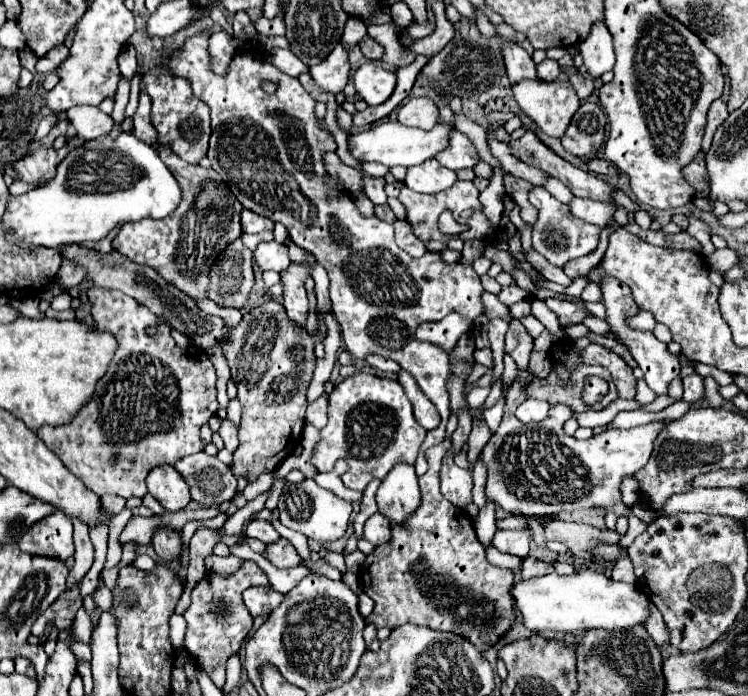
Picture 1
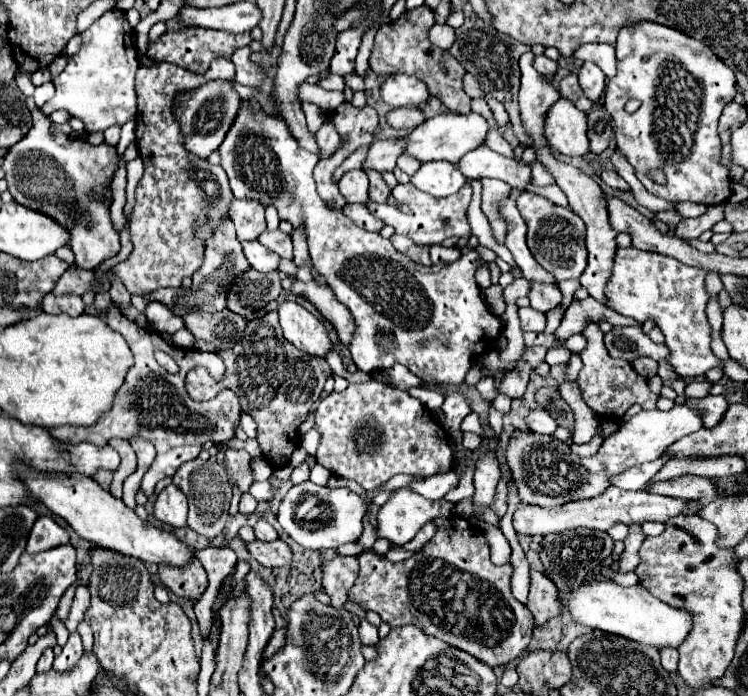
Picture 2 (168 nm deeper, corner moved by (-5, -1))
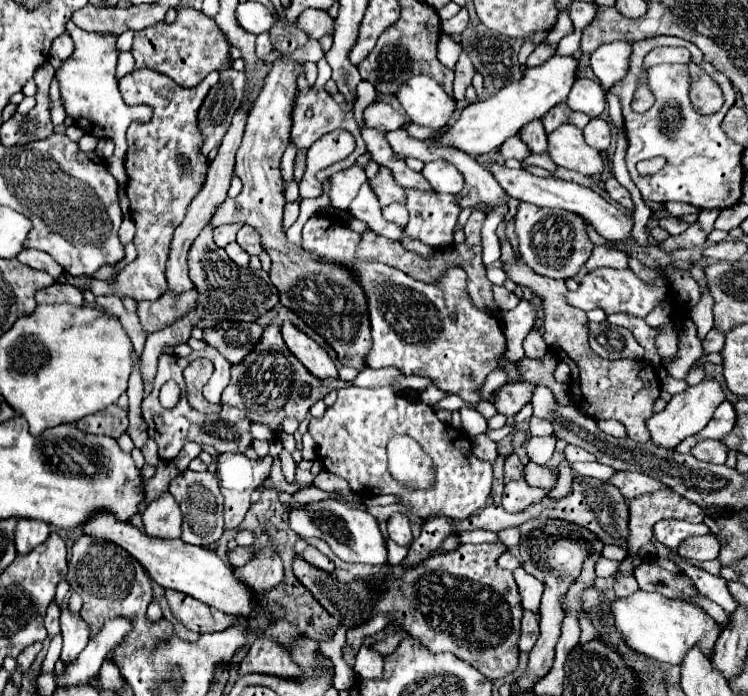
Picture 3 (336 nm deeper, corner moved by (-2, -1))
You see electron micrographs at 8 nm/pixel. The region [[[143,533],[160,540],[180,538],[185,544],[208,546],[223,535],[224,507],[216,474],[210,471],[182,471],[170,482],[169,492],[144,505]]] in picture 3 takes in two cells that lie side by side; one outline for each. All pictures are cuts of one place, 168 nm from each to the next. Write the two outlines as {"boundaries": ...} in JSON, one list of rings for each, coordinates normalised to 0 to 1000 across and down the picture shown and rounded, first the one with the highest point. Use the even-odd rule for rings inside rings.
{"boundaries":[[[[243,677],[227,693],[226,707],[242,734],[242,777],[258,784],[278,784],[298,769],[299,728],[289,681],[281,677]]],[[[227,707],[193,726],[189,740],[191,766],[214,776],[230,776],[242,769],[242,734]]]]}

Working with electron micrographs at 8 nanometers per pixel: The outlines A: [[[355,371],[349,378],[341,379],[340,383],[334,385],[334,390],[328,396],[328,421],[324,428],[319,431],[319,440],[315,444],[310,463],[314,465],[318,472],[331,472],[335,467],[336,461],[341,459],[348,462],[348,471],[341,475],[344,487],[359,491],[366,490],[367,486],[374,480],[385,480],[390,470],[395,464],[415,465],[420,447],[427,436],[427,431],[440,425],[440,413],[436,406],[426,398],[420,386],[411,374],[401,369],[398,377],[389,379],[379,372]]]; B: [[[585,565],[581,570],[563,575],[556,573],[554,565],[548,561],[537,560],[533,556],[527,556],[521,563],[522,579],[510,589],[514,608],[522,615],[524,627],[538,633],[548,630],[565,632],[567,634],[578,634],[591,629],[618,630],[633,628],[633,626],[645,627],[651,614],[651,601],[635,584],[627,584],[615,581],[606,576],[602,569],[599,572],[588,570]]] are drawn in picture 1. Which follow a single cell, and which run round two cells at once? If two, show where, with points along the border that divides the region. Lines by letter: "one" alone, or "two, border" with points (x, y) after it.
A: two, border (396, 378), (408, 397), (415, 419), (427, 430)
B: two, border (554, 571), (546, 575), (535, 576), (521, 581)

